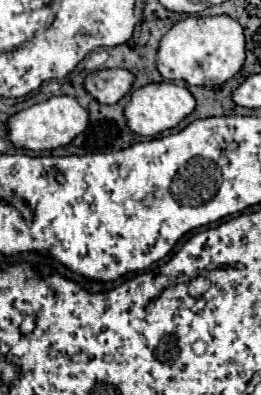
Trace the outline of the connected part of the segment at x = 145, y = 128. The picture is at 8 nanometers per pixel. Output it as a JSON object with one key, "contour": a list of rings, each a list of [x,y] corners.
{"contour":[[[150,83],[150,85],[144,85],[136,91],[132,91],[130,101],[124,109],[124,117],[126,117],[126,123],[132,133],[152,137],[166,129],[176,127],[182,119],[186,119],[194,111],[194,105],[196,105],[196,101],[186,87],[178,87],[174,83]]]}

